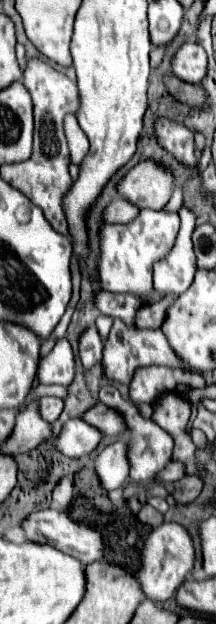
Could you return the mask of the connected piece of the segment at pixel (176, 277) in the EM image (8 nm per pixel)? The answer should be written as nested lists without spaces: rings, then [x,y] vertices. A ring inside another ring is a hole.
[[[180,208],[178,214],[182,220],[182,226],[178,232],[176,244],[172,252],[168,252],[168,256],[160,258],[153,266],[154,289],[162,298],[184,294],[194,282],[194,274],[198,270],[194,246],[190,240],[196,218],[188,208]]]

